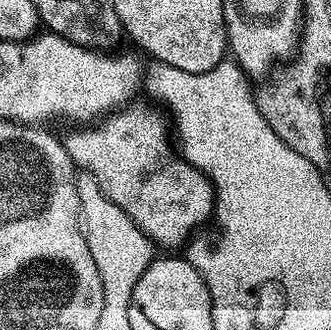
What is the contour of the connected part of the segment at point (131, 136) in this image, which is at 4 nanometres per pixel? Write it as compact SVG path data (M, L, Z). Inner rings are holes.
M128 103L86 127L72 128L62 142L76 170L97 179L101 191L160 250L175 251L178 245L179 248L186 246L193 234L212 220L215 189L200 169L194 169L185 160L171 158L173 141L169 136L168 118L150 109L155 108L150 104L139 104Z

